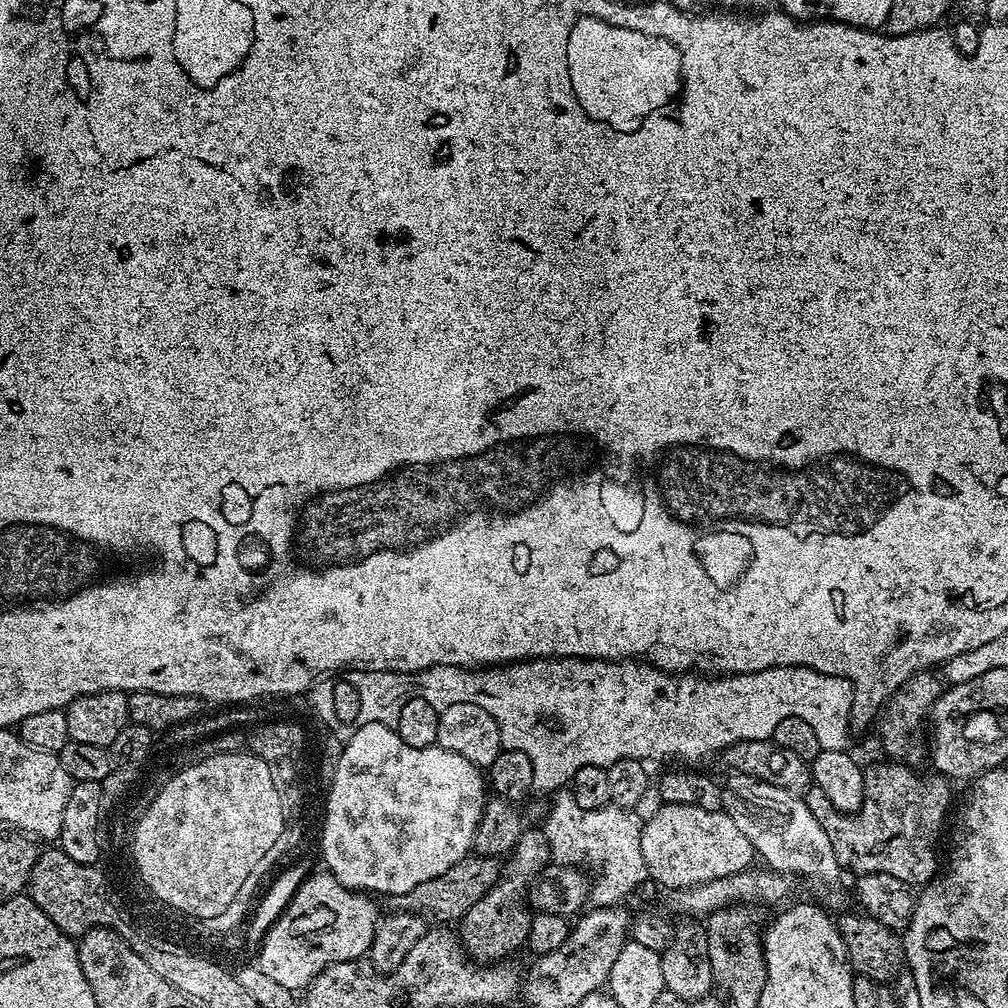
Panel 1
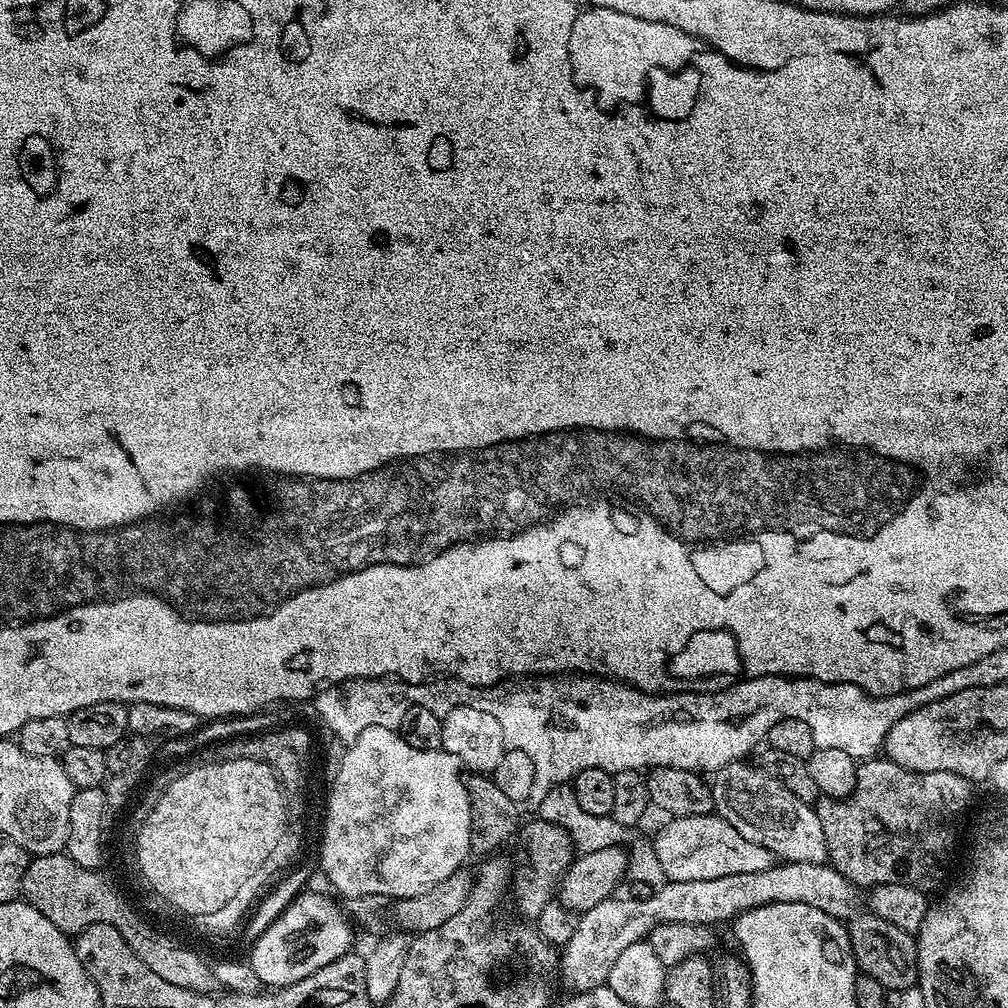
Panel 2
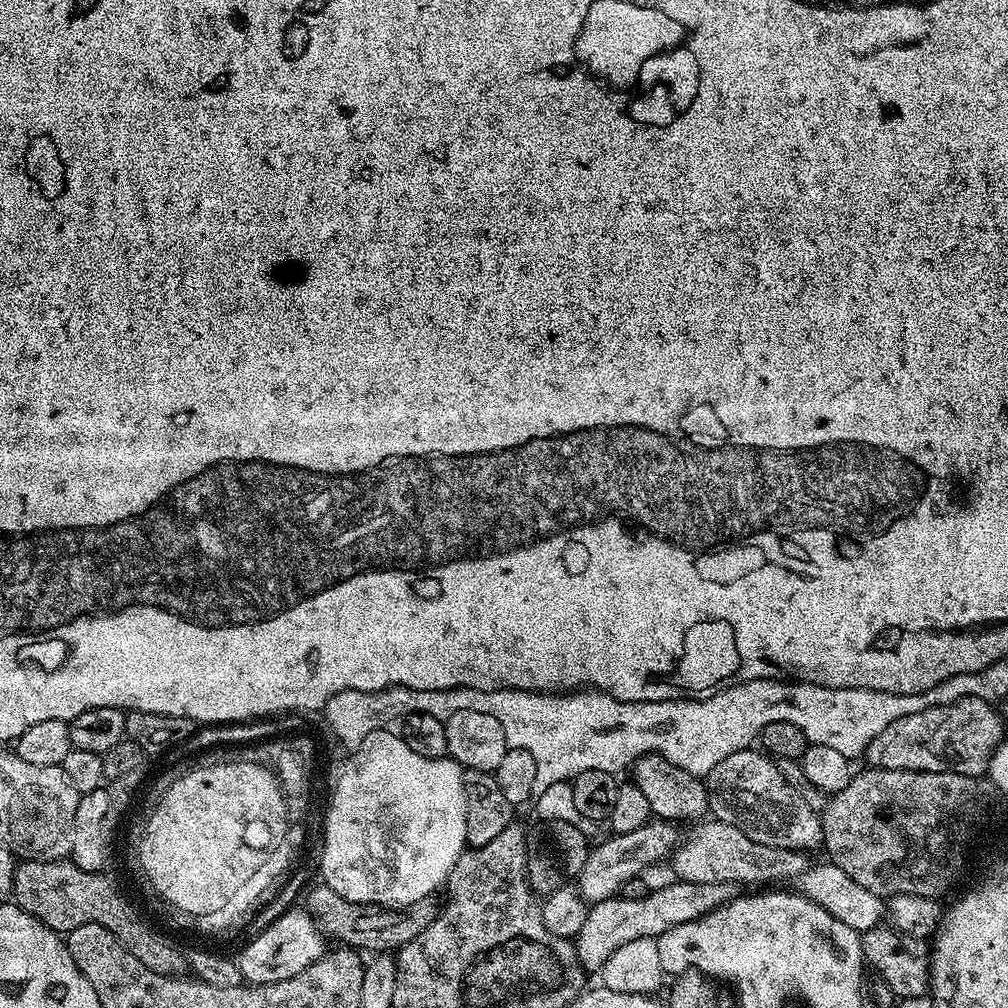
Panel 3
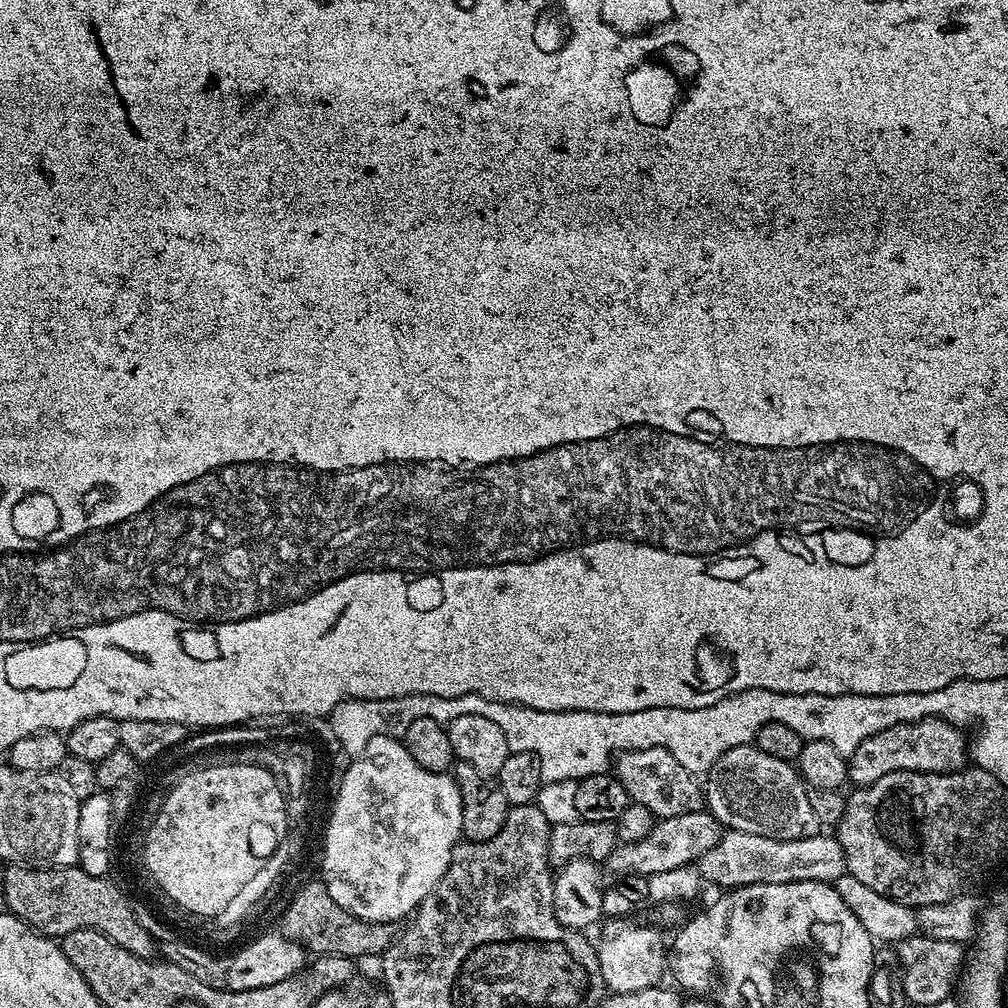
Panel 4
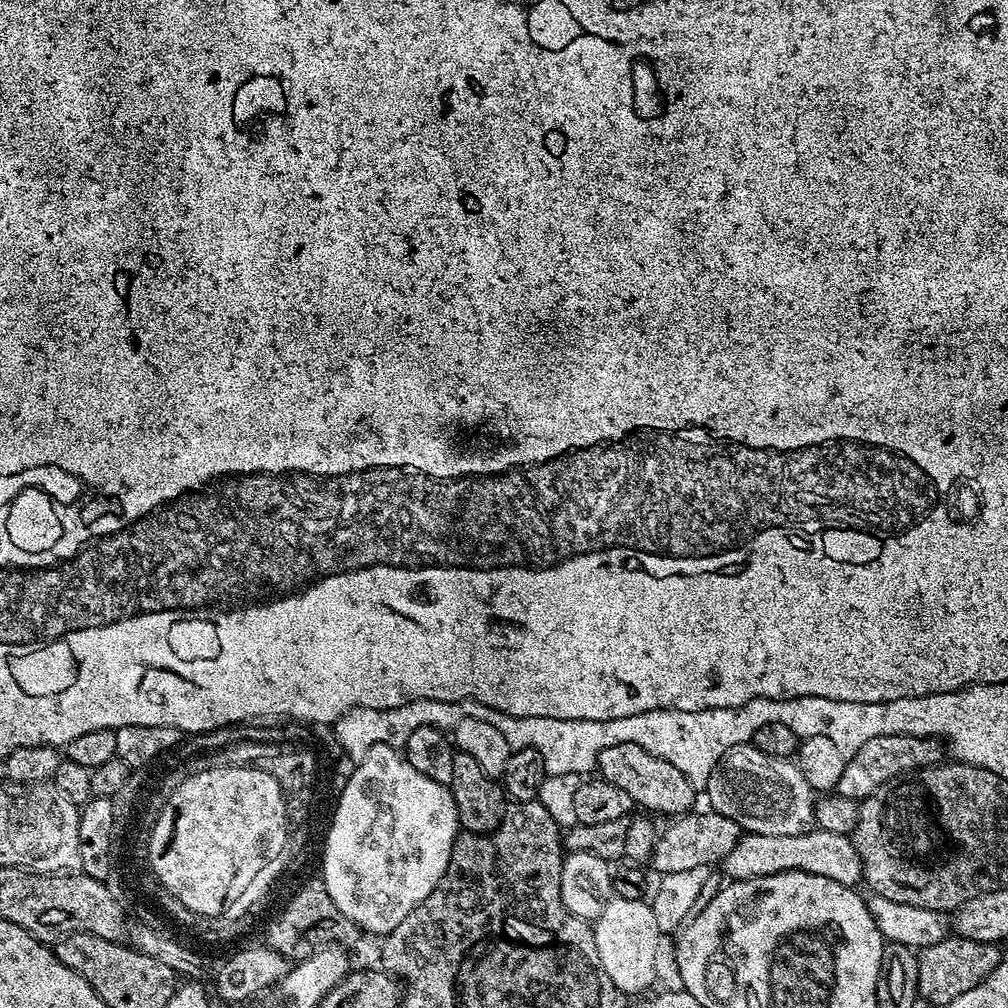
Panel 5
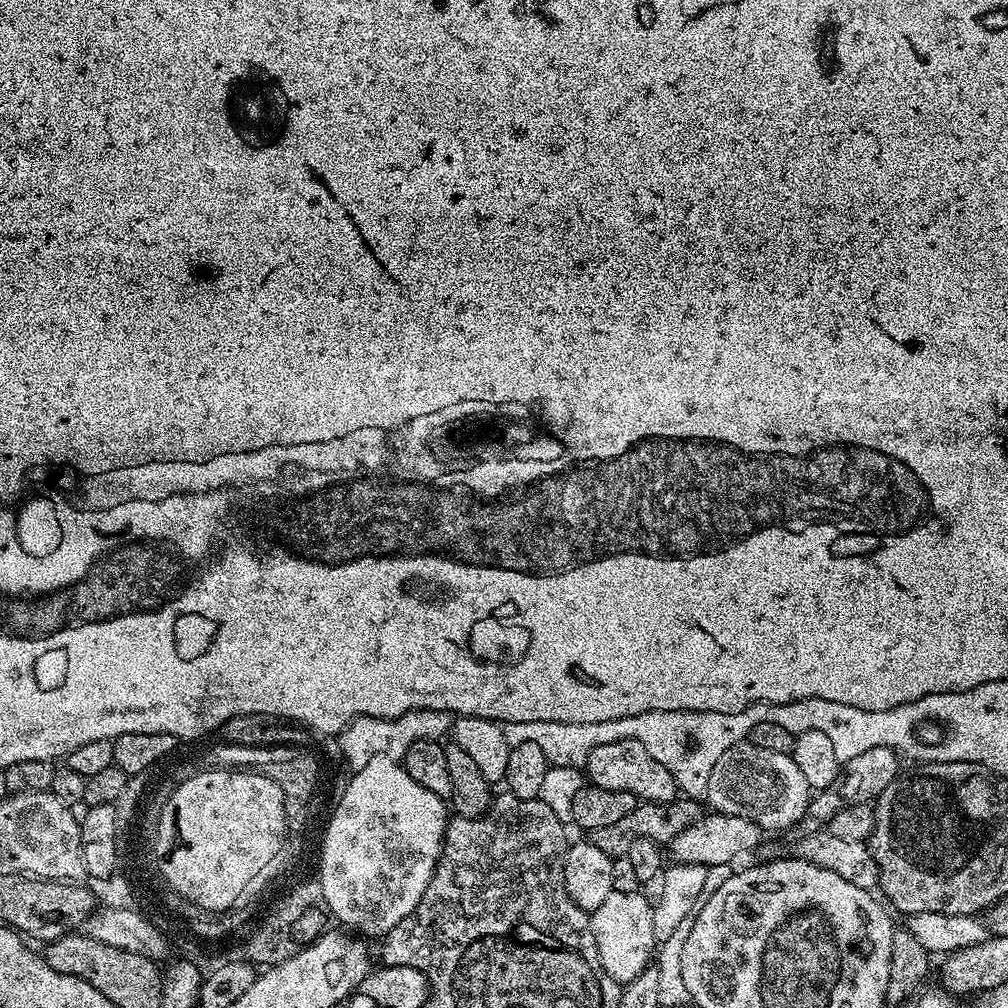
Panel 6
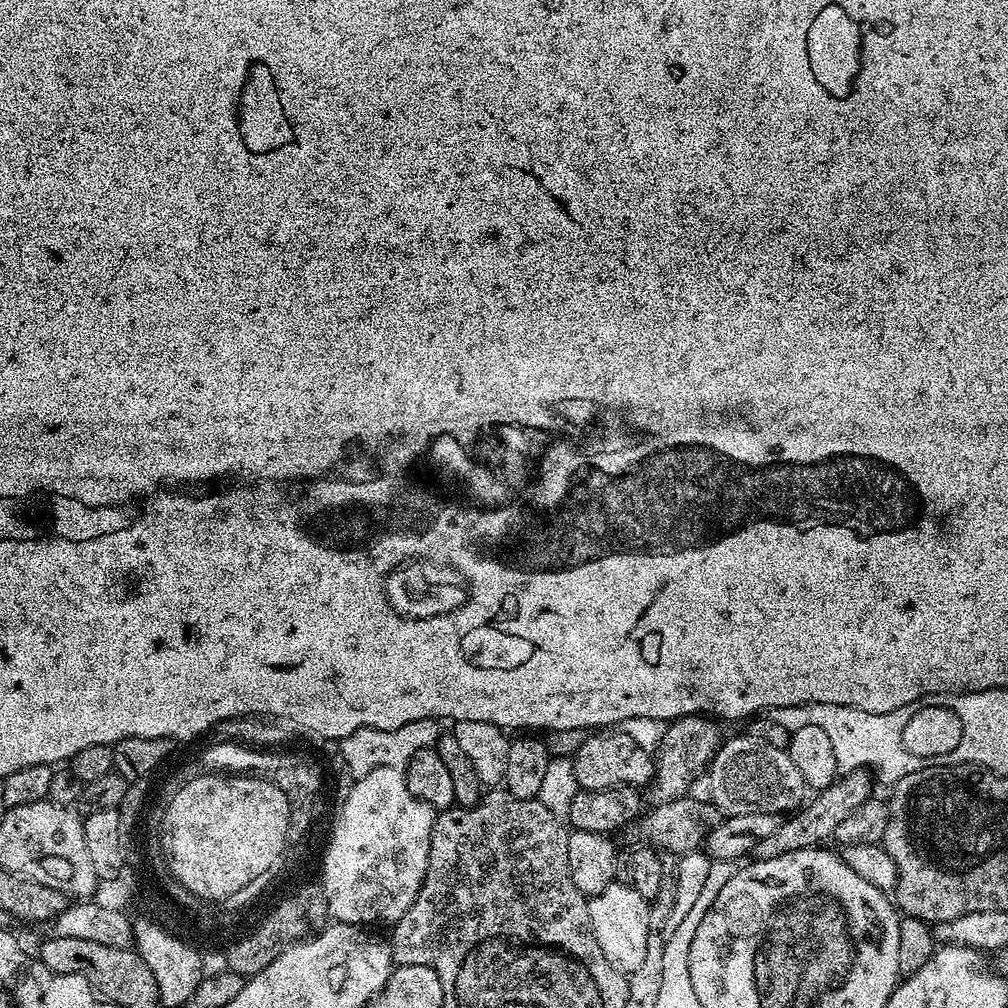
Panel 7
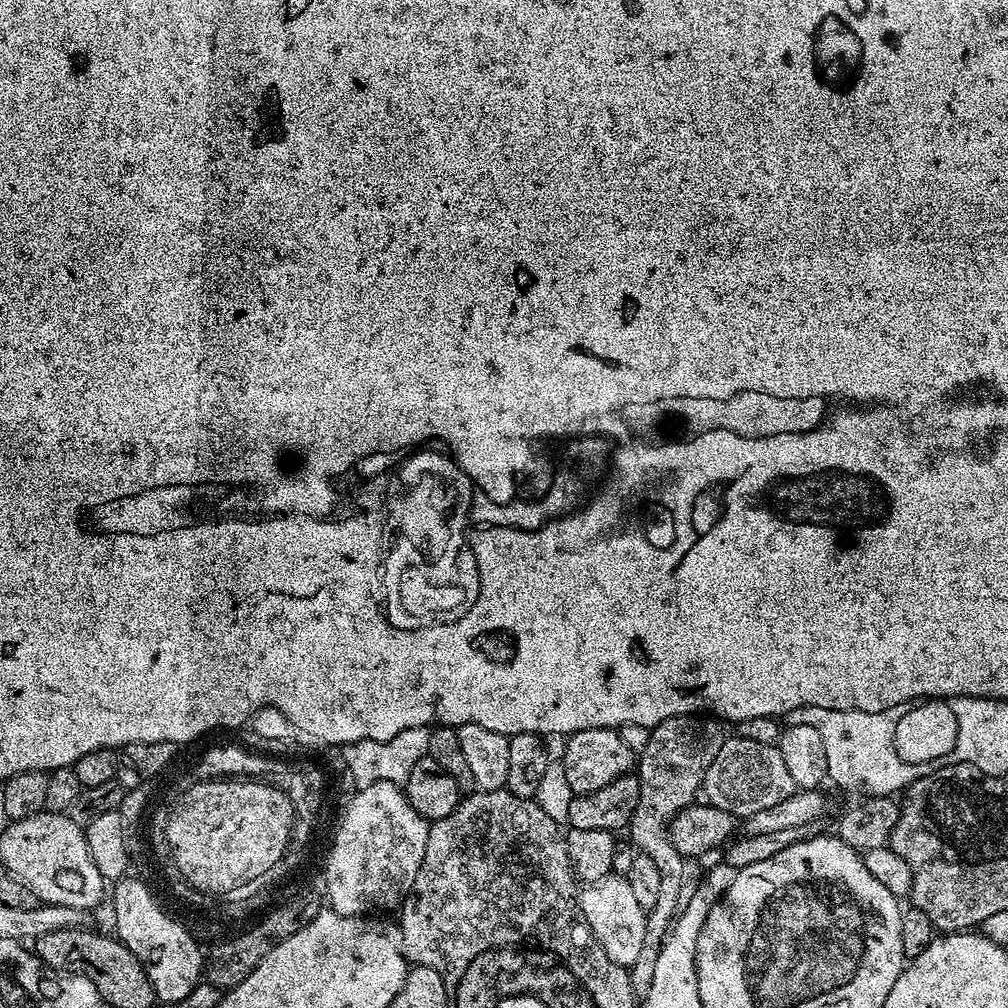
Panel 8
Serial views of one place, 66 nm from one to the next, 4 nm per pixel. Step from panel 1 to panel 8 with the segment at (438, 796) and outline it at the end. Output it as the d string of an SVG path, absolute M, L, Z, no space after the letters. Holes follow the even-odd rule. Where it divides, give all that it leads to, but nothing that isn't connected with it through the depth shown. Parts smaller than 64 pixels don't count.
M374 782L370 785L370 790L359 789L347 801L339 817L339 824L335 828L326 859L322 864L322 885L324 884L325 890L328 891L328 900L332 903L329 904L331 911L343 916L363 916L375 913L375 908L395 909L403 905L405 896L414 886L414 878L418 878L422 854L426 854L428 825L429 821L423 820L418 810L410 806L401 785Z

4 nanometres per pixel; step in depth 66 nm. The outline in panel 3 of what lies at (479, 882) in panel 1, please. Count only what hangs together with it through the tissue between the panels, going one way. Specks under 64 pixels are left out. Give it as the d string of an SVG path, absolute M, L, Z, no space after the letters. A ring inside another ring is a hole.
M323 882L317 884L317 888L308 896L307 911L320 925L320 931L325 937L332 939L333 936L337 945L353 950L365 948L366 951L372 952L371 954L388 954L399 950L414 938L418 938L418 934L422 934L422 930L426 930L426 926L434 922L438 911L438 904L436 905L435 899L432 898L419 900L409 904L407 908L369 906L355 904L342 898L342 894L334 894L334 890L330 890Z

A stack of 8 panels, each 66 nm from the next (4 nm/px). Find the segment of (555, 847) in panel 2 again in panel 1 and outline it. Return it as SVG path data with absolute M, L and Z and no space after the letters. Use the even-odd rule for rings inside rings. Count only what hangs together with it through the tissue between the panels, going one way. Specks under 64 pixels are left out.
M525 827L512 848L511 860L512 865L509 868L507 865L506 875L486 895L478 898L478 902L474 902L474 906L470 906L458 922L458 939L465 952L477 962L504 962L512 958L518 948L525 947L532 921L526 907L526 889L530 878L539 877L550 864L548 839L539 827Z

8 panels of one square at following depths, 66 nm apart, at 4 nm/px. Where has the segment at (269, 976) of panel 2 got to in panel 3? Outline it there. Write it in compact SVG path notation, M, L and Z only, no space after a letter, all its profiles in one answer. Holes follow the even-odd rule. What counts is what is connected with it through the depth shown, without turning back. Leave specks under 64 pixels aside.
M304 910L287 911L248 941L252 948L244 948L246 954L242 956L240 974L249 984L282 982L286 978L294 978L294 974L302 974L306 966L318 962L326 951L326 937L320 931L320 925Z

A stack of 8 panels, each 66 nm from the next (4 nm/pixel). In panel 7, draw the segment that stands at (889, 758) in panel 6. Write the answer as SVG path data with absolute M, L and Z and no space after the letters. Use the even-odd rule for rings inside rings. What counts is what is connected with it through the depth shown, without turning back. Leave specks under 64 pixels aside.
M867 769L847 772L837 777L834 783L815 793L807 801L807 804L794 813L791 813L786 819L781 821L774 834L770 834L763 842L758 842L754 846L751 855L757 860L766 858L778 858L781 854L793 853L794 850L819 847L822 843L830 840L838 828L838 824L843 821L862 802L871 799L873 777Z

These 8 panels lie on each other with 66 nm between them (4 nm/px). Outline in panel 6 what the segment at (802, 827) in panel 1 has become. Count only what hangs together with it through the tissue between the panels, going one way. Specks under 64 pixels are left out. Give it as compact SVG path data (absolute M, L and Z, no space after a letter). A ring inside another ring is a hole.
M747 742L730 746L730 750L726 750L718 762L714 762L714 770L710 770L707 807L713 812L750 818L750 822L762 830L792 830L806 814L809 799L810 789L806 778L802 778L791 756L761 750Z

